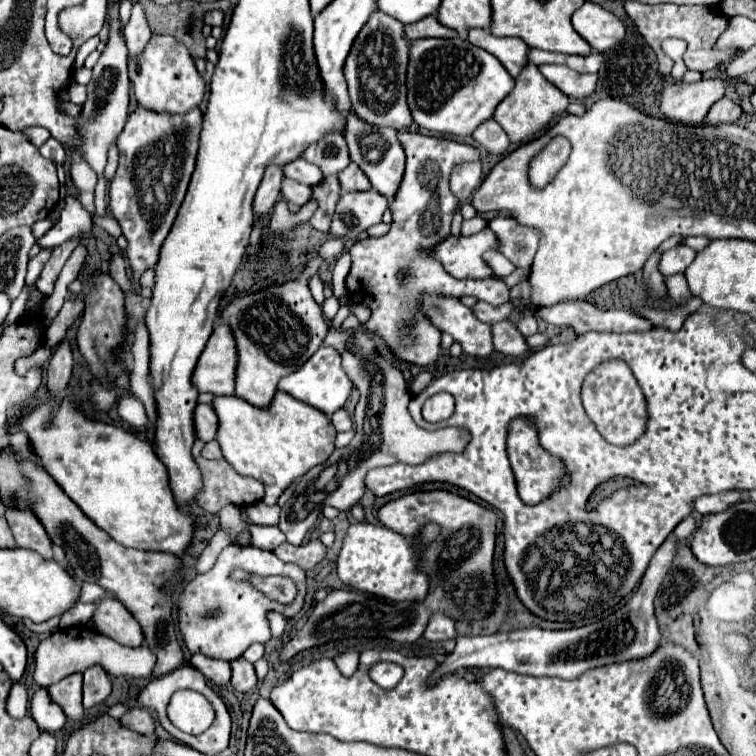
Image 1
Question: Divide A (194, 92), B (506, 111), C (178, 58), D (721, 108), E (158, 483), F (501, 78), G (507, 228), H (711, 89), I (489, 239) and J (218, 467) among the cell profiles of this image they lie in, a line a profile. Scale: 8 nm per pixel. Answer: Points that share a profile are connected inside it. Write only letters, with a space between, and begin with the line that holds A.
A C
B
D
E
F
G
H
I
J

